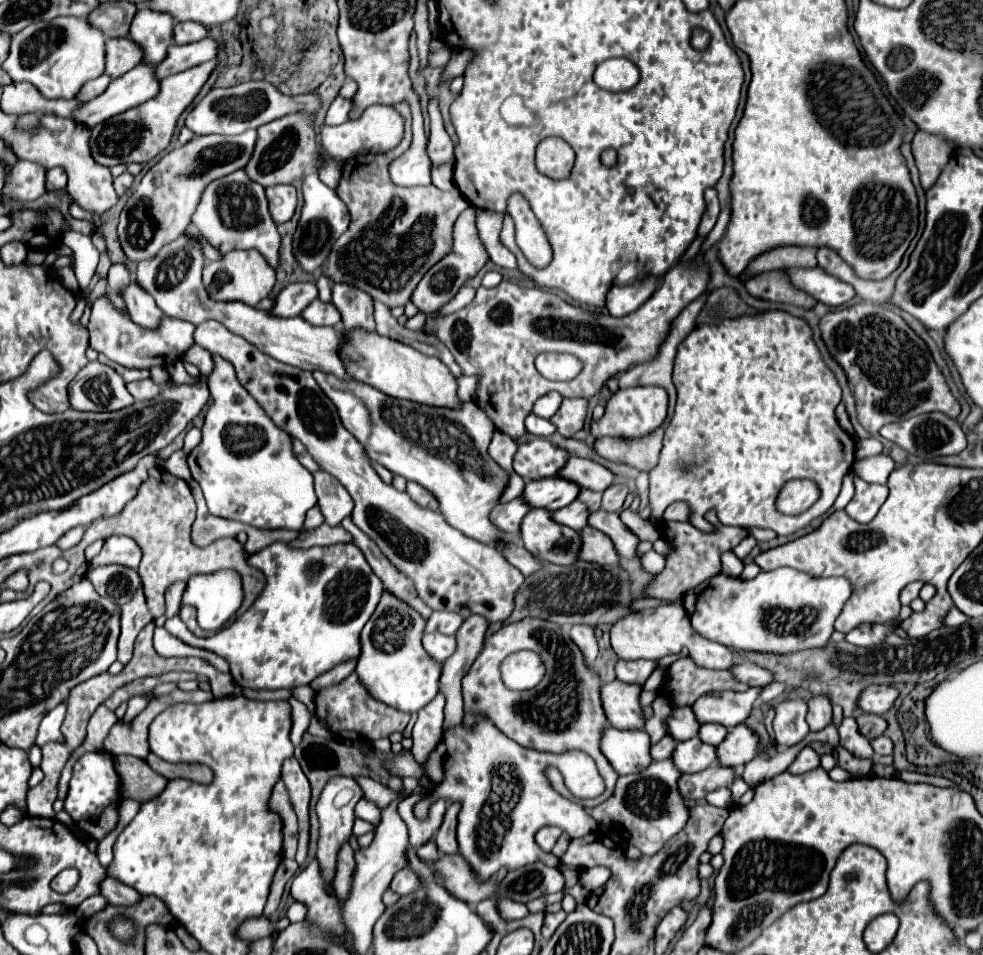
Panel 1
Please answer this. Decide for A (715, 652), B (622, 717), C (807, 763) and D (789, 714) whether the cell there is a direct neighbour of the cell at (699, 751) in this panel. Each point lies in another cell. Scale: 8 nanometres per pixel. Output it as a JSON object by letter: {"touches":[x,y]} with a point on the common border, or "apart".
{"A":"apart","B":"apart","C":"apart","D":"apart"}

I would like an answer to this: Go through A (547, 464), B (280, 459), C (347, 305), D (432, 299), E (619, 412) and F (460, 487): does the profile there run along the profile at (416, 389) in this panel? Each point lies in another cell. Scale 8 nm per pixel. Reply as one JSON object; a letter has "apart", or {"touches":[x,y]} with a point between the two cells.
{"A":"apart","B":"apart","C":{"touches":[361,329]},"D":"apart","E":"apart","F":{"touches":[402,399]}}

